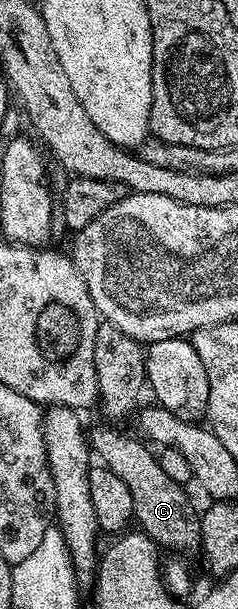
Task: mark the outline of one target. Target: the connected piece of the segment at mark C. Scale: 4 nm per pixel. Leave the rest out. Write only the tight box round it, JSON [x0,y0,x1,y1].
[89,426,201,552]

